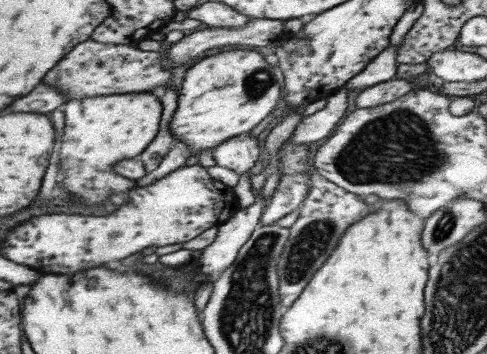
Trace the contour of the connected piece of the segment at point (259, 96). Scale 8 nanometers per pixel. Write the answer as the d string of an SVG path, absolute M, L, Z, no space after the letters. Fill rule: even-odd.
M226 50L204 56L184 72L178 108L170 122L172 136L186 140L196 156L202 148L216 148L232 136L250 134L276 108L282 90L284 80L278 68L272 68L258 52Z

